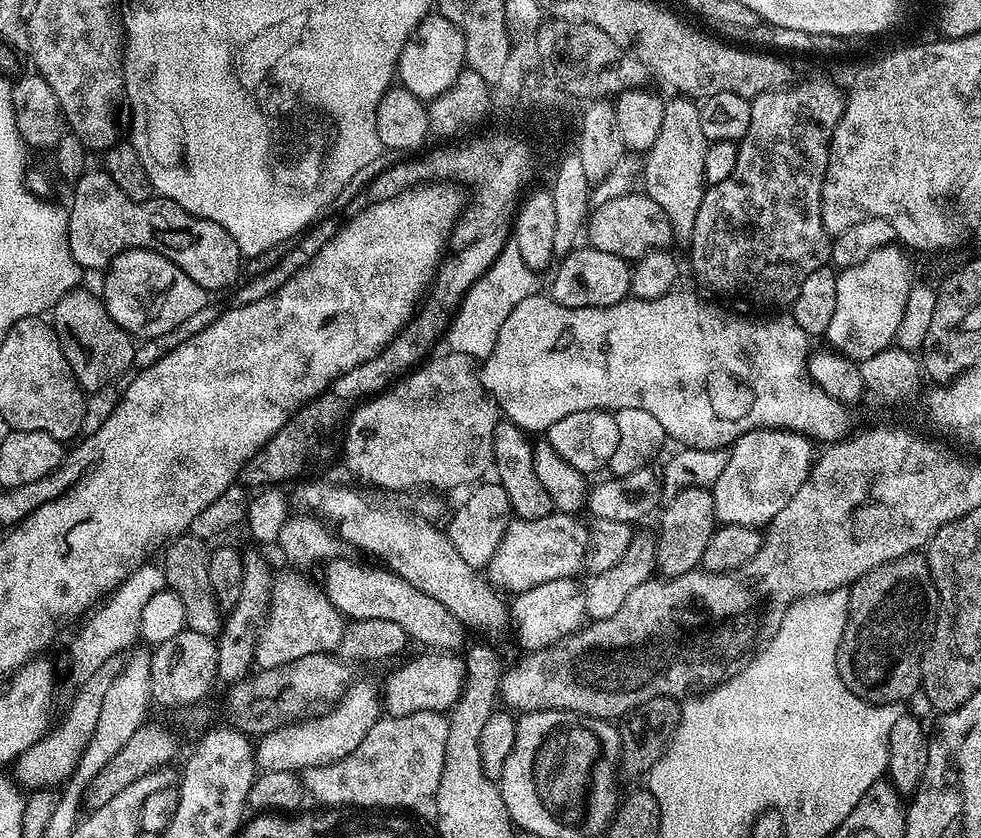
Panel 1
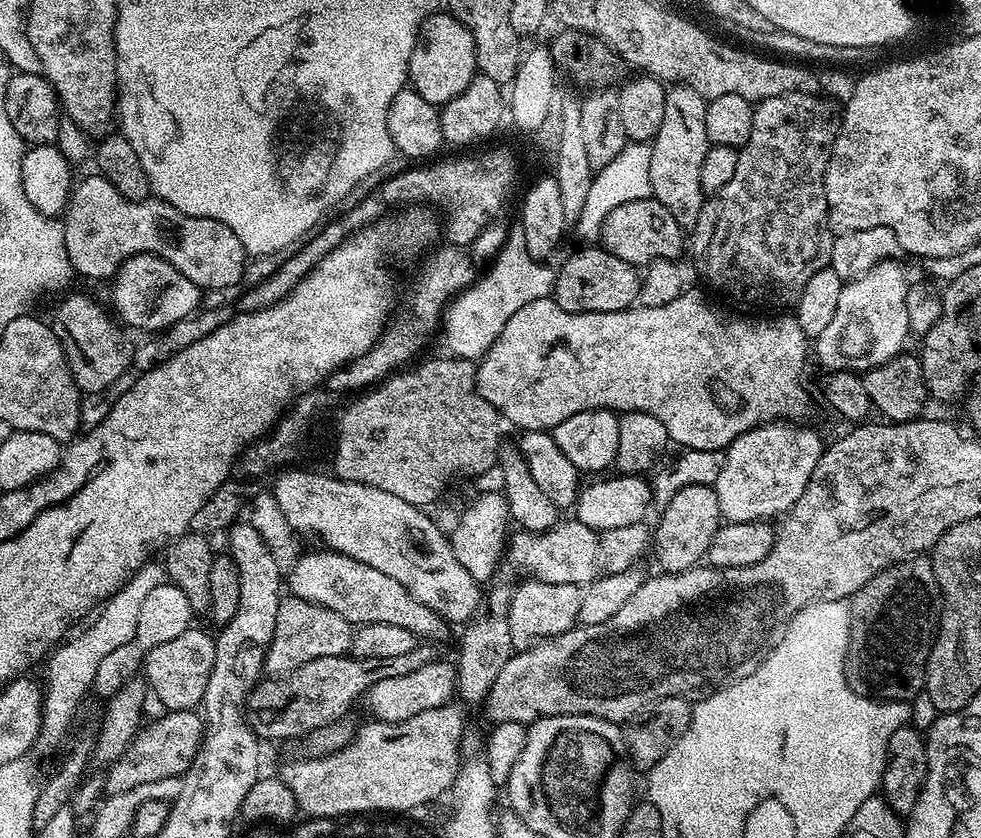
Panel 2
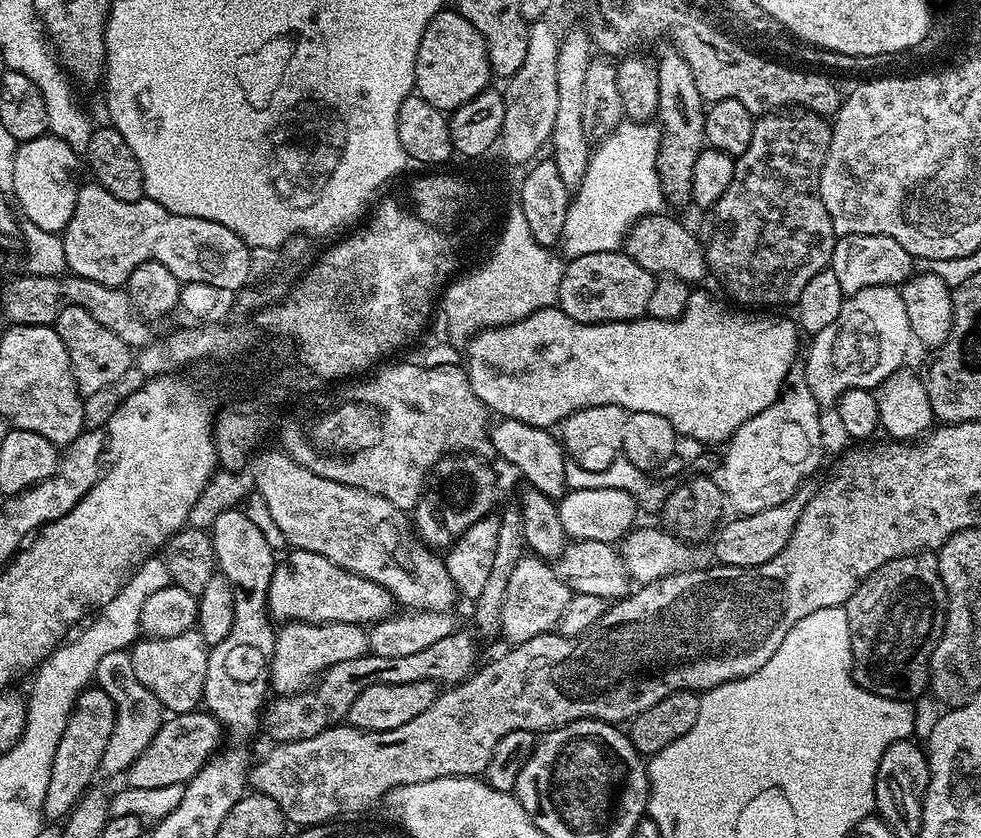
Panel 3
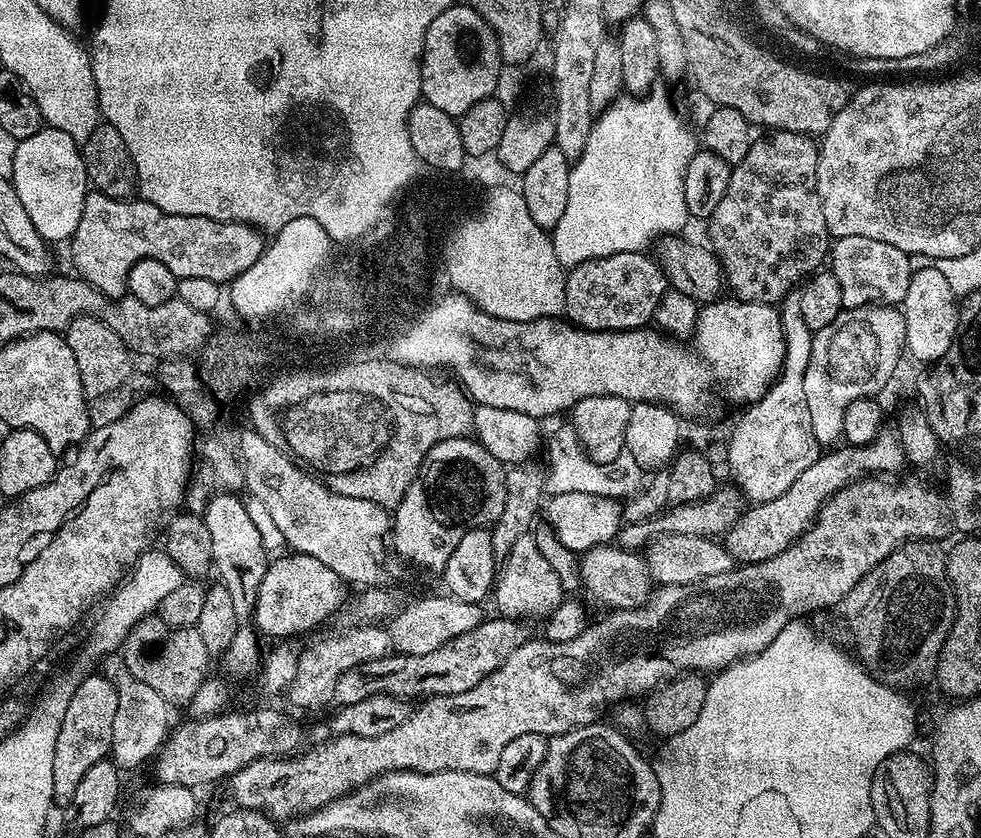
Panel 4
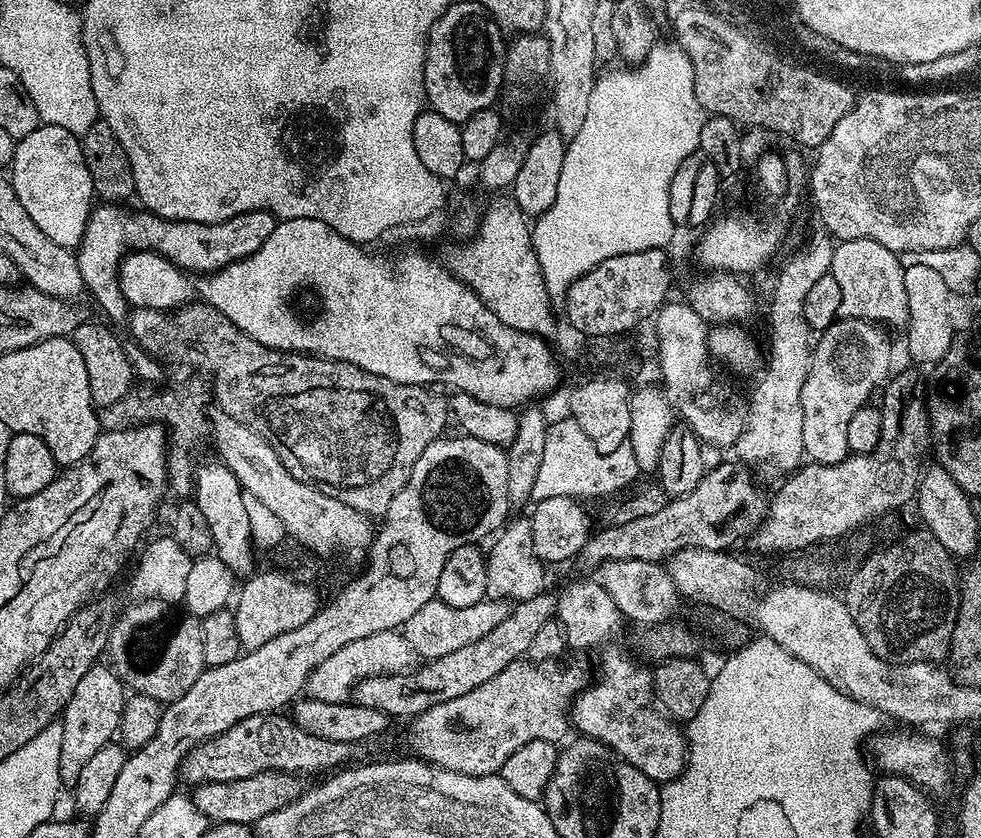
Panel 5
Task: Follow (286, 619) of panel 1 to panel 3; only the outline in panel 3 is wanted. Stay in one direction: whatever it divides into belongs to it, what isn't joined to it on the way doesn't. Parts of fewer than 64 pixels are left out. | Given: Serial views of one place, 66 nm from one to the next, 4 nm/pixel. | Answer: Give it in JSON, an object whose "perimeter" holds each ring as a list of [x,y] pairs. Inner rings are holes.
{"perimeter":[[[285,623],[276,633],[276,645],[270,661],[271,691],[276,692],[277,697],[295,696],[330,666],[366,655],[369,655],[368,633],[359,624]]]}

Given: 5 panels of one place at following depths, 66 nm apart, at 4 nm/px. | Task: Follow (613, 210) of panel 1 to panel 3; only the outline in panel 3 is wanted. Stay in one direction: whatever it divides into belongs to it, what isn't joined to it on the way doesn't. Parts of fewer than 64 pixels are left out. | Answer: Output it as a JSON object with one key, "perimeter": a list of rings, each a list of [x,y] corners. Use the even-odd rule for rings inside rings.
{"perimeter":[[[669,214],[644,216],[636,221],[624,238],[623,251],[628,253],[638,266],[660,276],[673,276],[684,280],[689,286],[696,286],[708,272],[708,263],[704,261],[704,245],[684,224],[679,224]]]}

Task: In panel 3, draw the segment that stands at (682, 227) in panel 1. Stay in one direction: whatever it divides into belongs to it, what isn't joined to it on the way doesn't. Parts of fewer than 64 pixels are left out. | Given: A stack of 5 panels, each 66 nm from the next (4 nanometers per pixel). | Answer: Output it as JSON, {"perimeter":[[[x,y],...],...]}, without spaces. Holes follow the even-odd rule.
{"perimeter":[[[667,46],[660,52],[658,70],[658,127],[662,133],[656,169],[667,203],[688,204],[692,199],[694,162],[698,162],[704,143],[704,113],[706,102],[694,86],[693,75],[676,47]]]}

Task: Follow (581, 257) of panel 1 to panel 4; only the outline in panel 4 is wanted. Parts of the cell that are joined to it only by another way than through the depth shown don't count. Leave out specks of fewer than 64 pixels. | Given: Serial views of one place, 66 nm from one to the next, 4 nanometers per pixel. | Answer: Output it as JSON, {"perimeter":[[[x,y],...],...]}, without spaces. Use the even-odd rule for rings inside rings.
{"perimeter":[[[647,251],[619,252],[587,260],[571,269],[564,282],[567,319],[587,332],[629,332],[651,325],[658,302],[670,288],[664,269]]]}

